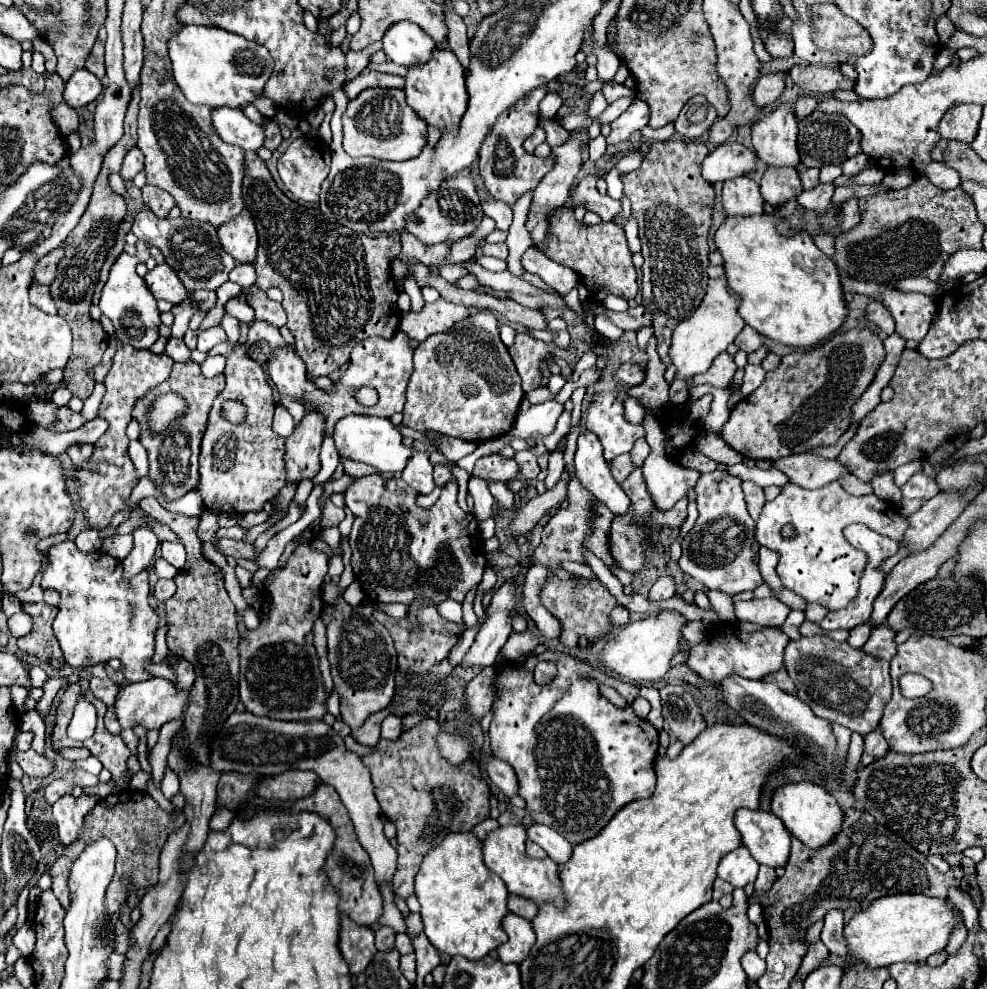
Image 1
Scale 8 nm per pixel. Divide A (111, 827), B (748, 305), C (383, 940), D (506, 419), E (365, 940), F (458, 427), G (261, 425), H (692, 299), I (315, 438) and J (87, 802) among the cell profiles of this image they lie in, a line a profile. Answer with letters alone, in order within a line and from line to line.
A
B
C
D F
E
G
H
I
J

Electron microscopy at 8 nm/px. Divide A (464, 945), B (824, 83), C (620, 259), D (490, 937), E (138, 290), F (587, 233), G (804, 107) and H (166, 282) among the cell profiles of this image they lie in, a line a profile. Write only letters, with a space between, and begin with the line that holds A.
A D
B
C F
E
G
H

